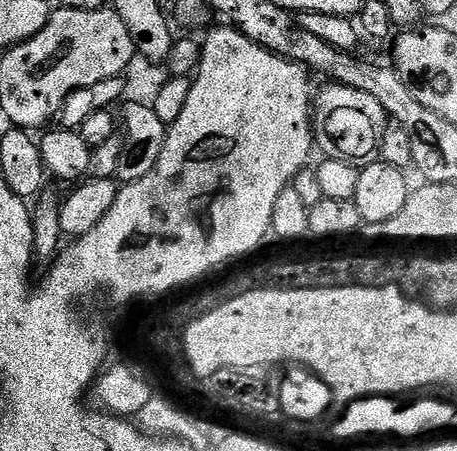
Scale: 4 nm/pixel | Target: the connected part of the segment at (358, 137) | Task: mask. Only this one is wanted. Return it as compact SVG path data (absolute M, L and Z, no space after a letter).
M327 86L329 87L320 95L318 92L313 103L313 126L317 132L318 146L324 147L328 156L345 159L356 165L366 165L378 160L389 126L389 116L381 101L352 87Z

